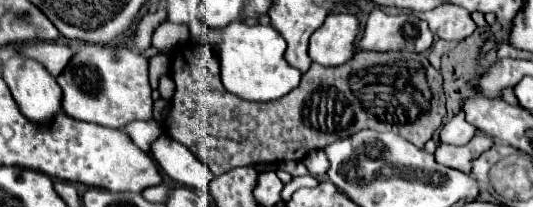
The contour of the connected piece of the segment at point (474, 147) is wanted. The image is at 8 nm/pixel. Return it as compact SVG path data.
M482 133L482 135L472 137L472 141L466 143L466 145L462 145L462 147L440 145L434 155L436 155L436 163L452 167L452 169L458 169L458 171L464 171L464 173L470 173L472 159L480 157L492 145L494 145L492 137L488 137L488 135Z

